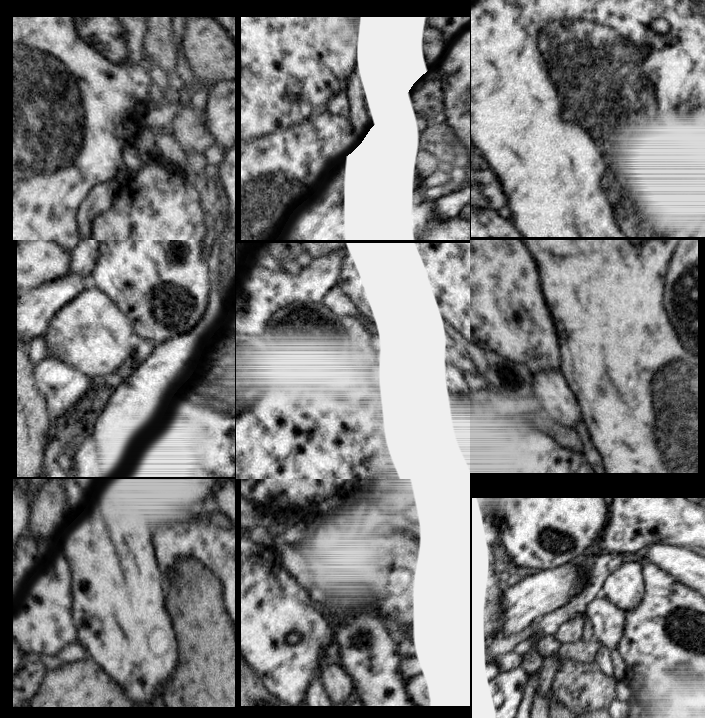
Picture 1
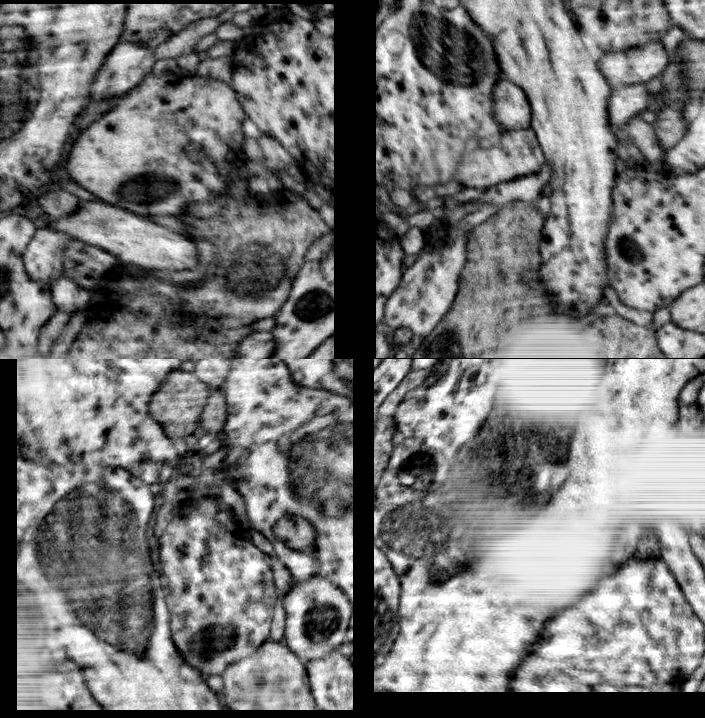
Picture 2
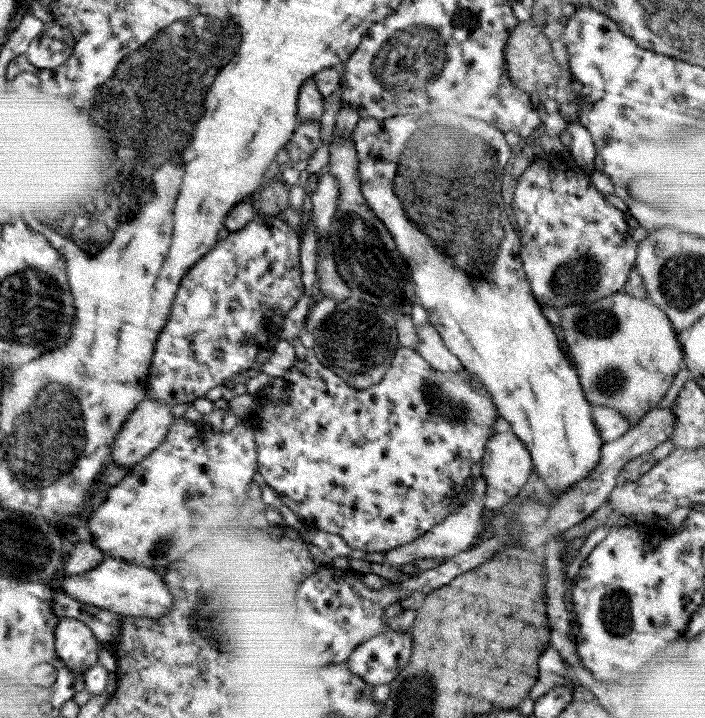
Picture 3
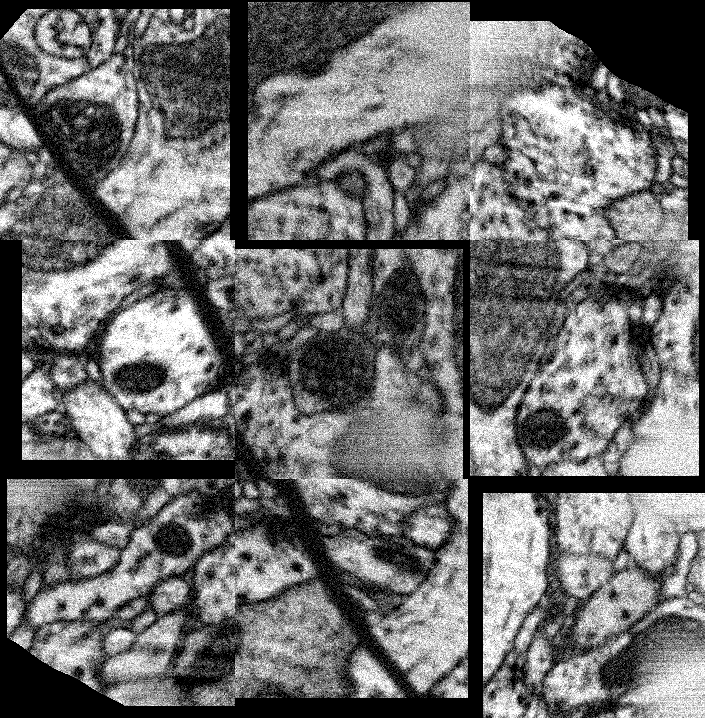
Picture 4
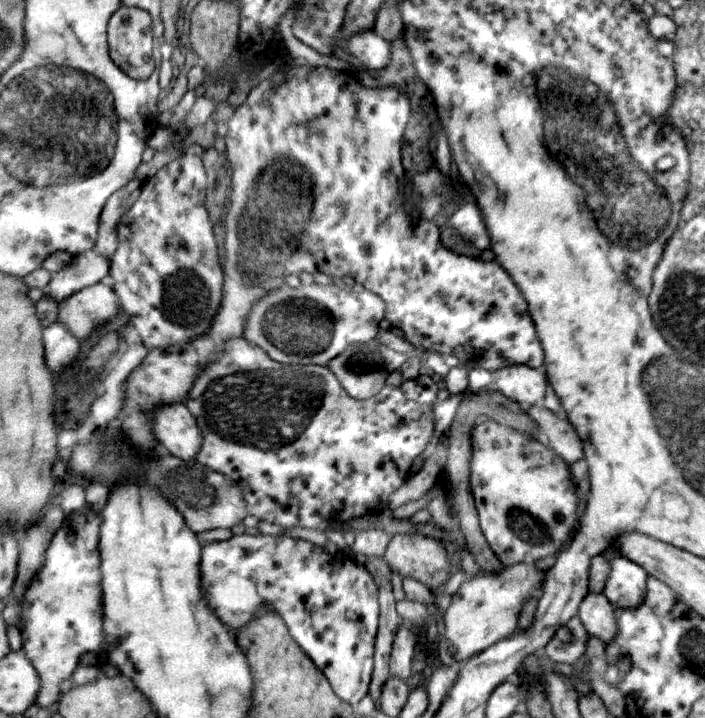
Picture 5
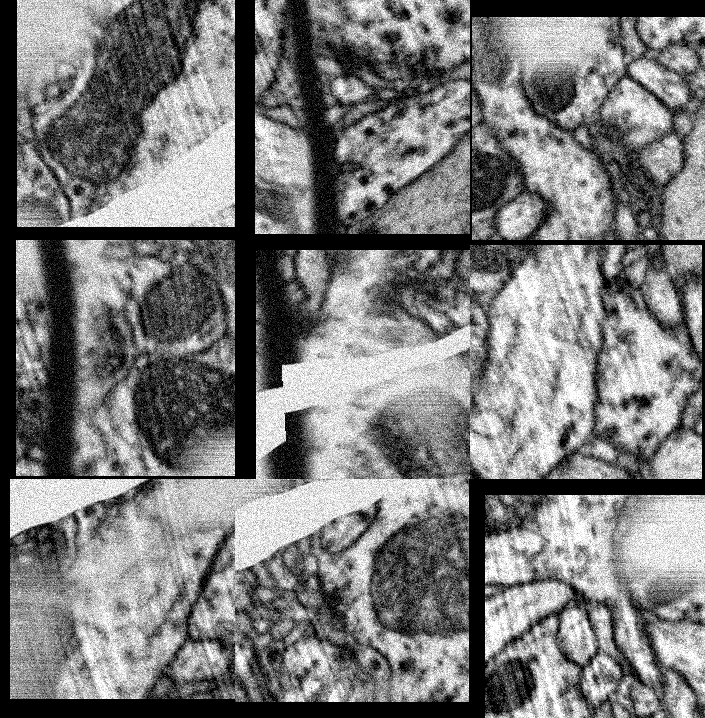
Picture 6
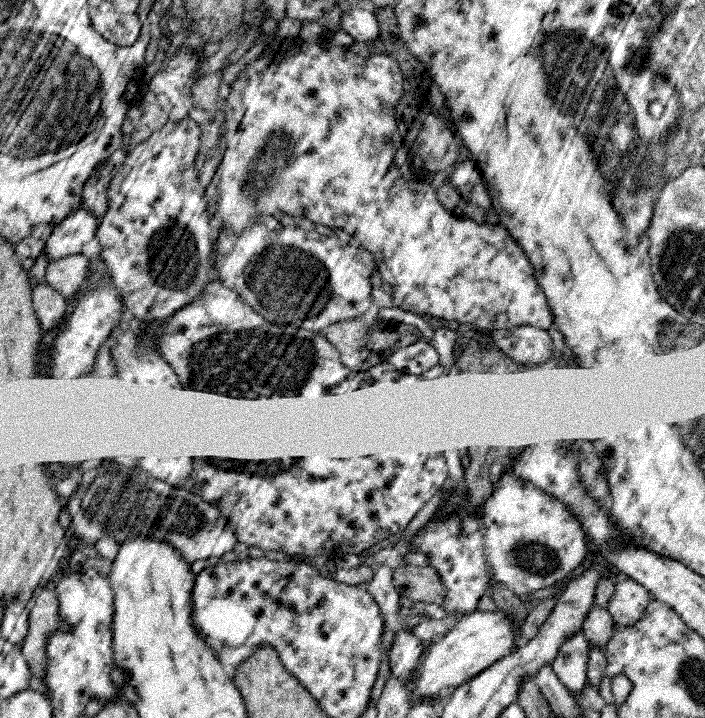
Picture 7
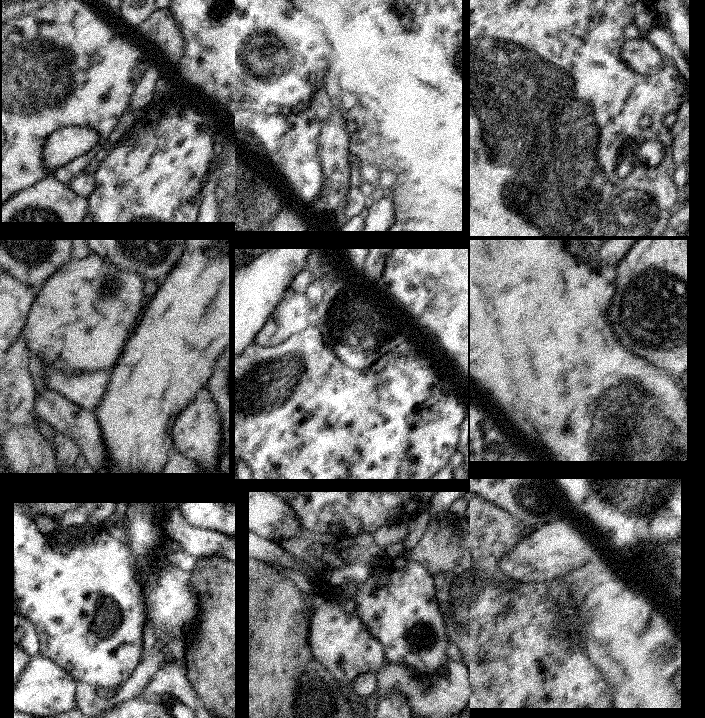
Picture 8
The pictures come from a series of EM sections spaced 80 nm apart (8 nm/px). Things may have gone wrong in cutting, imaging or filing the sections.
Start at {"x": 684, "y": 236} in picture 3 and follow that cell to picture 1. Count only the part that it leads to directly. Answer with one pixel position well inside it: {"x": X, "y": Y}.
{"x": 35, "y": 261}

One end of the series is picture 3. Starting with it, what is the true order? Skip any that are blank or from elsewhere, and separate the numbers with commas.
3, 8, 2, 4, 1, 6, 5, 7

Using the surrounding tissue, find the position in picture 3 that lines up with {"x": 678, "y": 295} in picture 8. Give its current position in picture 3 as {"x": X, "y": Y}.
{"x": 2, "y": 291}

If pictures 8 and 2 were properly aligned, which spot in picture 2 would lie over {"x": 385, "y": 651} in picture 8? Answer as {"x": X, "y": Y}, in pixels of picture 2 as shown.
{"x": 388, "y": 308}

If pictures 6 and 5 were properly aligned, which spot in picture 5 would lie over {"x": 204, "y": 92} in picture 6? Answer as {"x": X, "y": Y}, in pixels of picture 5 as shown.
{"x": 514, "y": 170}

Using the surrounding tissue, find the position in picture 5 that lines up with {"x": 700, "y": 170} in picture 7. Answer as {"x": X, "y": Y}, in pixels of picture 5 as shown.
{"x": 704, "y": 219}

